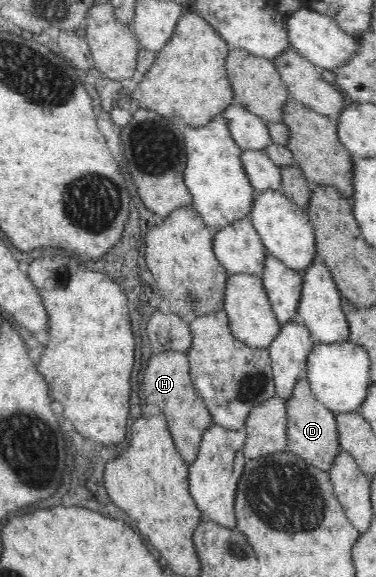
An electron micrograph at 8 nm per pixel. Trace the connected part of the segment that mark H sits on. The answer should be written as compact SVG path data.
M165 348L156 350L149 360L140 393L144 402L154 404L165 416L167 429L170 430L176 449L183 460L190 464L198 455L202 433L213 423L212 416L193 384L186 353L178 349Z

